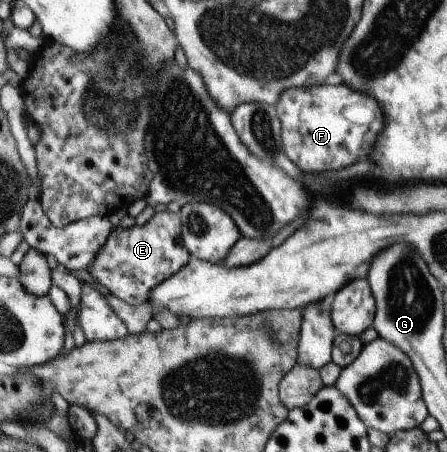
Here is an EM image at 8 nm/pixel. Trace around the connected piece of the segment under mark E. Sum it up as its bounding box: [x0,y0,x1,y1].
[87,210,190,305]

